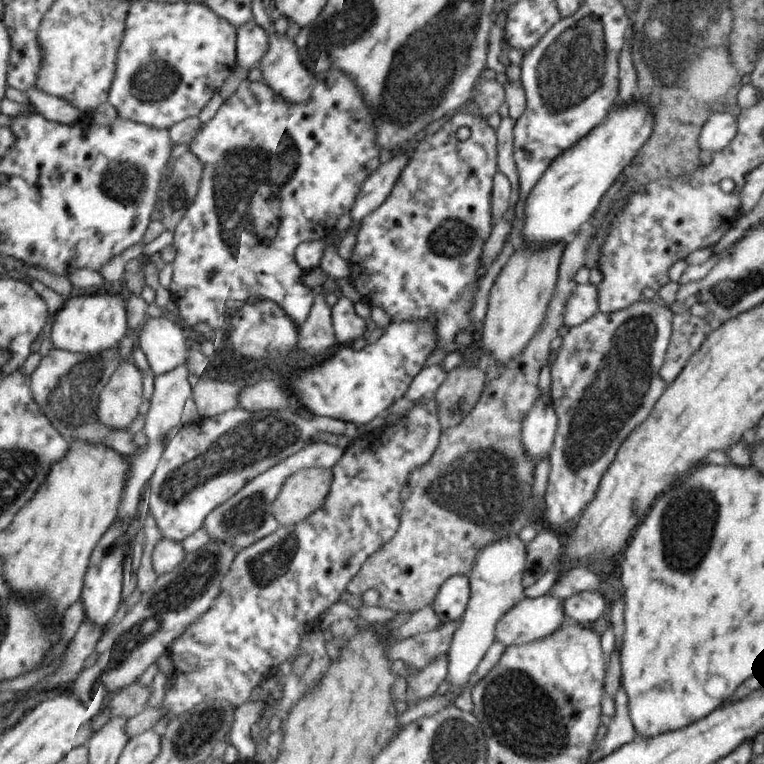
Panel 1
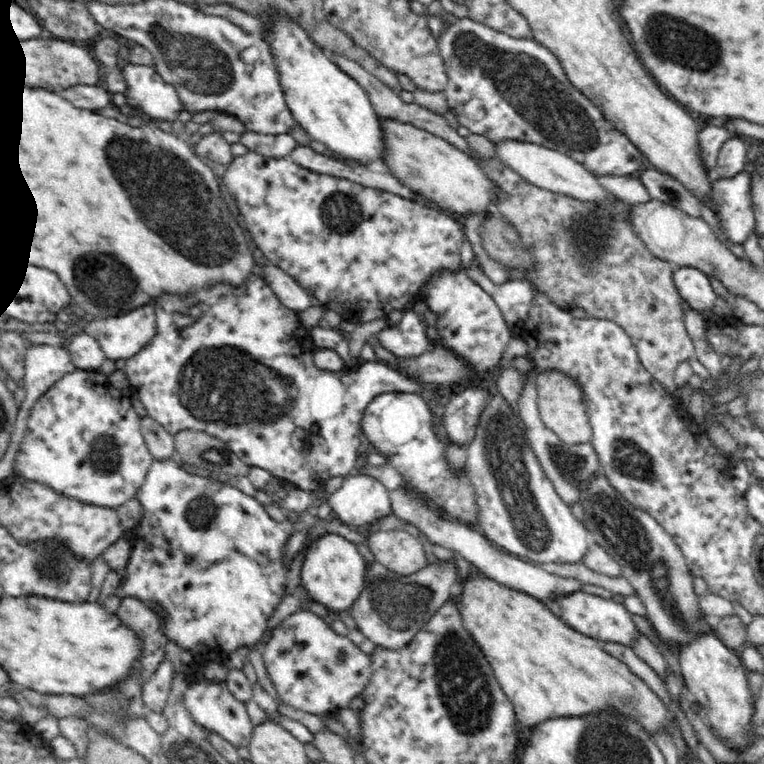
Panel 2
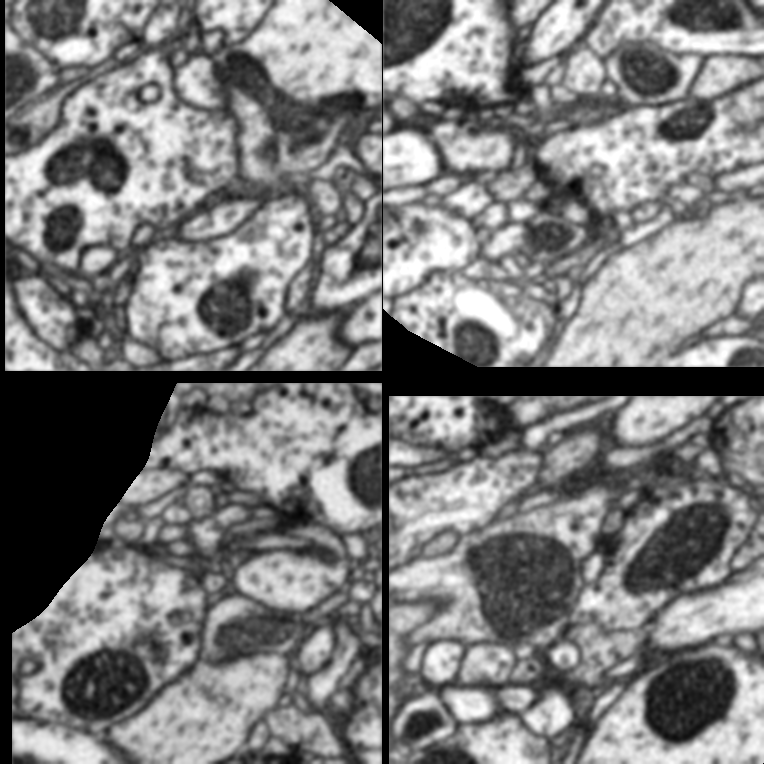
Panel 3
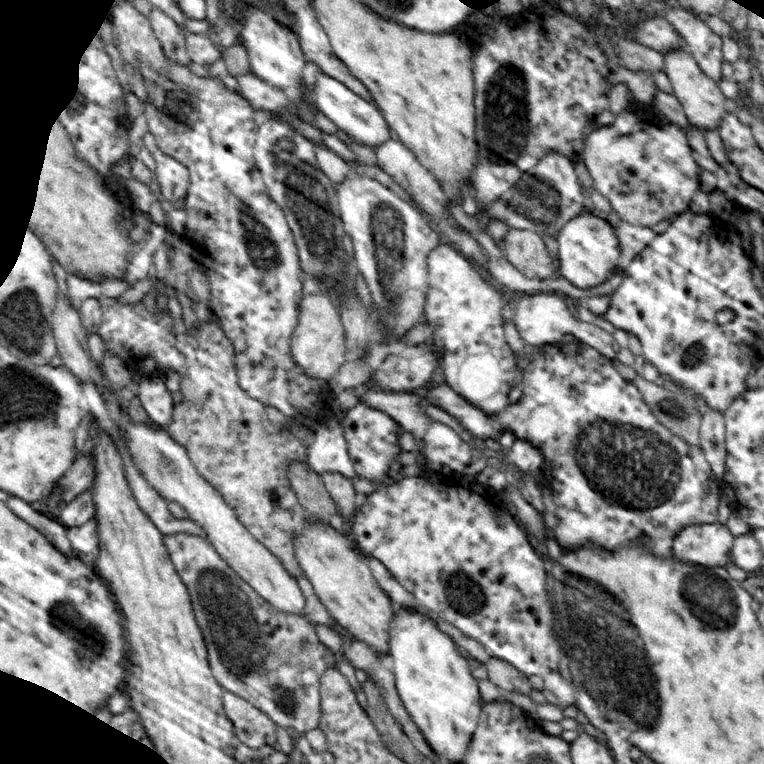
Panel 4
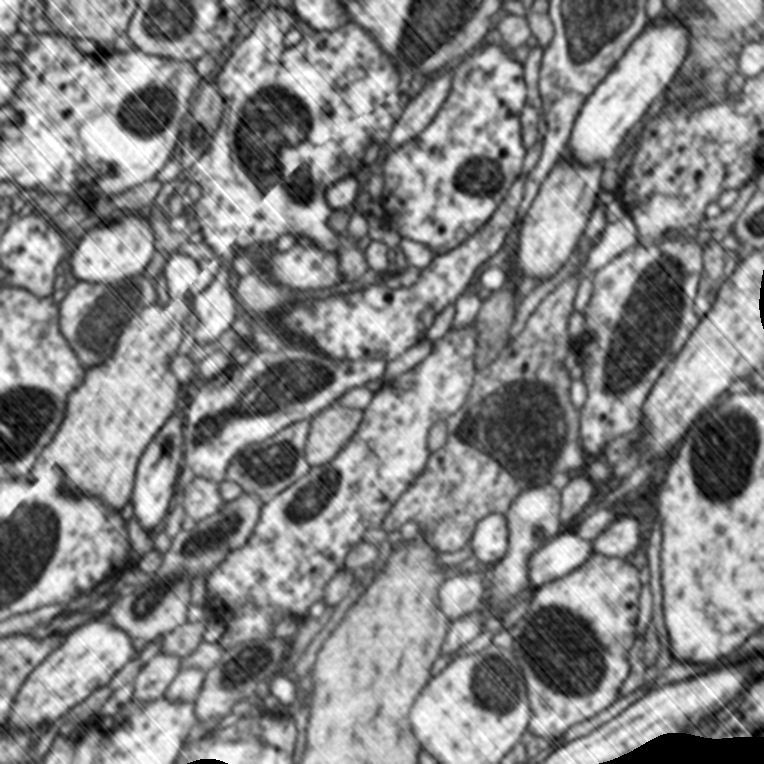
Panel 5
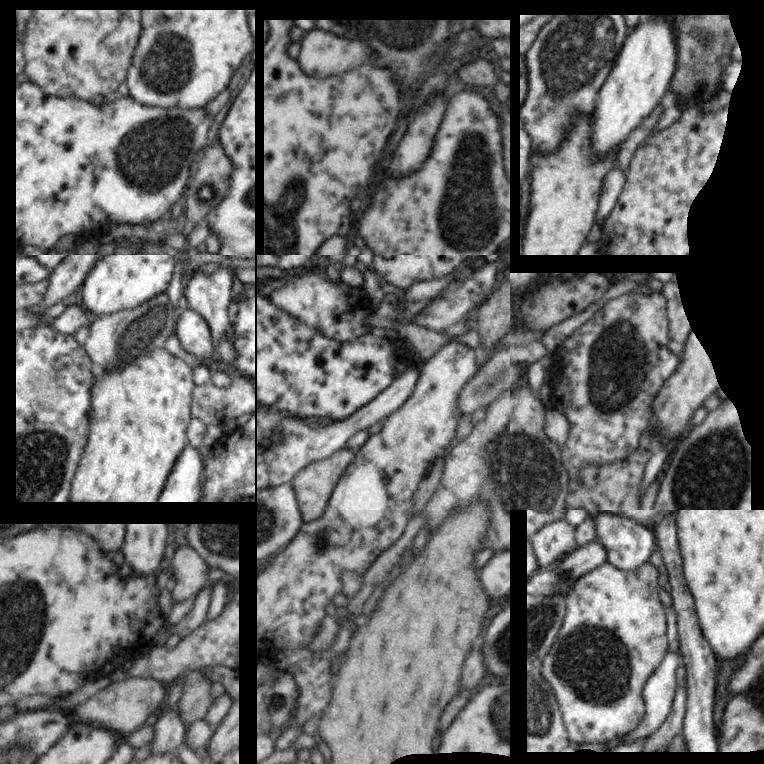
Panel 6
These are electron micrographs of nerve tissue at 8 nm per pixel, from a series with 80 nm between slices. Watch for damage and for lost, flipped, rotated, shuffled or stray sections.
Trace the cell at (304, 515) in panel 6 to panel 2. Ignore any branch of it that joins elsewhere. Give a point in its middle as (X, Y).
(561, 405)

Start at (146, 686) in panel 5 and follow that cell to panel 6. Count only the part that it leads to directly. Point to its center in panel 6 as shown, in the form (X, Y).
(171, 729)

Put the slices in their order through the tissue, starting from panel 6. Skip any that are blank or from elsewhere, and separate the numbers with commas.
6, 3, 5, 1, 2, 4

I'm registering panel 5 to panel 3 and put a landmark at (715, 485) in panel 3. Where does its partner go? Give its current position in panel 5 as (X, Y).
(645, 249)

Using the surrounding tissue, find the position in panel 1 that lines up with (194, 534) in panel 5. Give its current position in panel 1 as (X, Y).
(157, 589)

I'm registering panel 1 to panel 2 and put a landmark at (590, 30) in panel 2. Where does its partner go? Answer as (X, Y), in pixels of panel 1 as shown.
(683, 445)

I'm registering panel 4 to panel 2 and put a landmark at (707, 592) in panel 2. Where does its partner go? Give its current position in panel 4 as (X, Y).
(247, 110)

